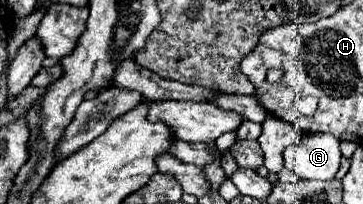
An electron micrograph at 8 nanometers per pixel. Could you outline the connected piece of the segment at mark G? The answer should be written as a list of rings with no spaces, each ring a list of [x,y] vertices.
[[[303,133],[297,143],[283,151],[285,167],[291,169],[299,179],[333,179],[339,161],[339,139],[331,133]]]

